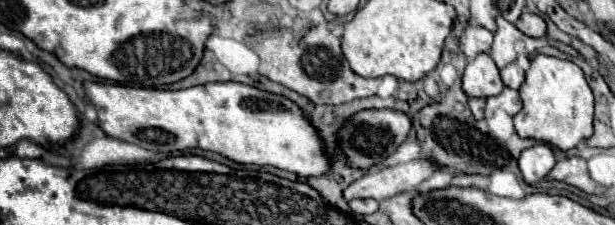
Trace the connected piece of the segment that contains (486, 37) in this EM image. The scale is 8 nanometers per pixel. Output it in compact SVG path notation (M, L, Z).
M468 25L460 37L460 49L466 59L474 59L478 53L488 53L492 47L492 33L478 25Z

